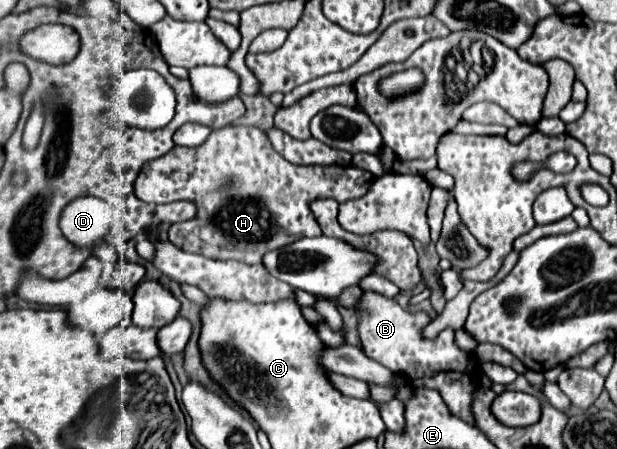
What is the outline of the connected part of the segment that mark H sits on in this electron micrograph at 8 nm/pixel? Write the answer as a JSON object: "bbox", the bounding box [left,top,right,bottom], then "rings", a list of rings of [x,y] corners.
{"bbox":[134,126,373,264],"rings":[[[225,126],[213,130],[211,136],[197,148],[175,146],[161,158],[155,158],[143,164],[134,193],[143,202],[174,202],[177,200],[195,200],[199,204],[197,218],[189,222],[179,222],[169,228],[169,240],[183,248],[185,252],[209,256],[211,260],[239,260],[243,264],[259,264],[261,256],[267,250],[283,248],[293,240],[303,236],[321,236],[321,228],[313,218],[309,204],[317,198],[353,200],[367,194],[373,184],[373,174],[355,166],[295,166],[283,160],[267,140],[265,132],[253,126]]]}

